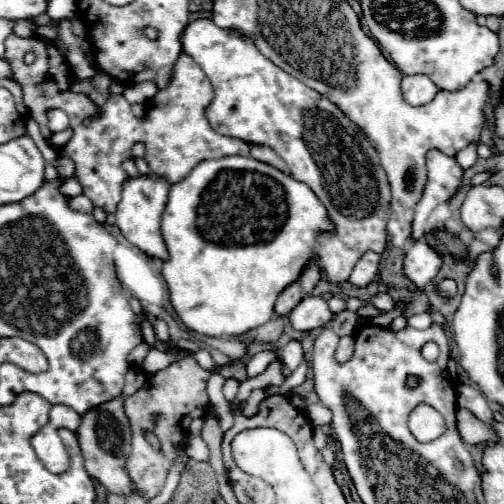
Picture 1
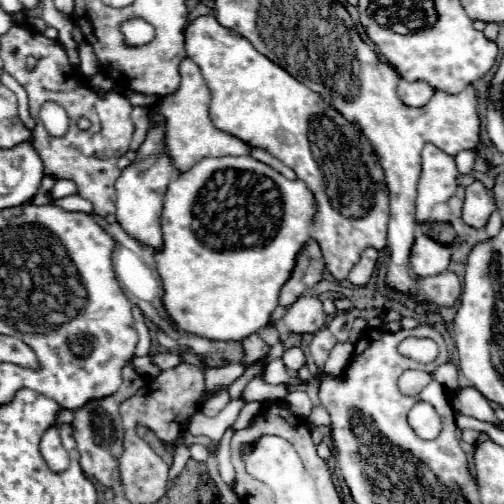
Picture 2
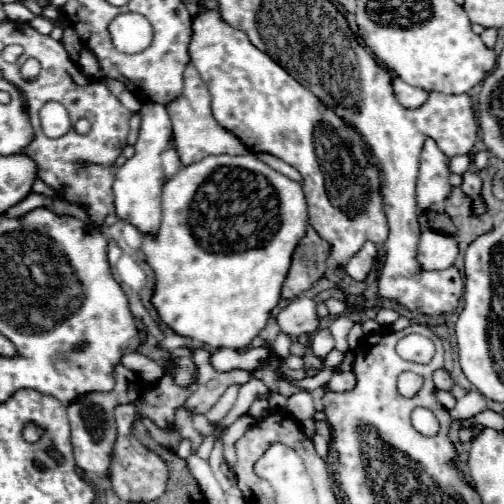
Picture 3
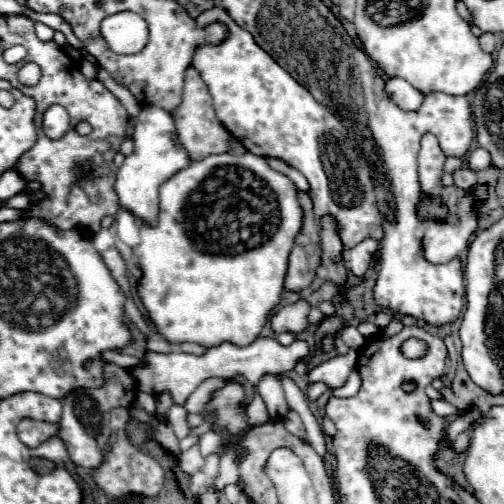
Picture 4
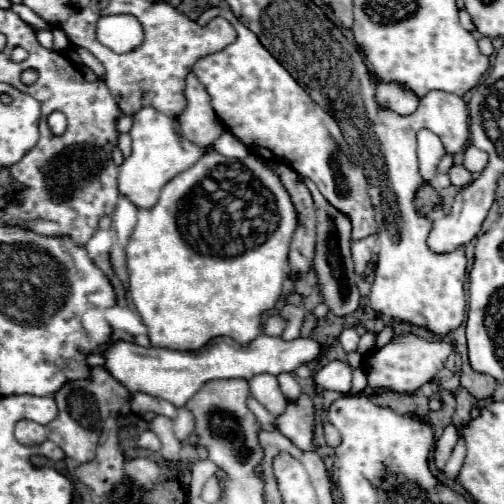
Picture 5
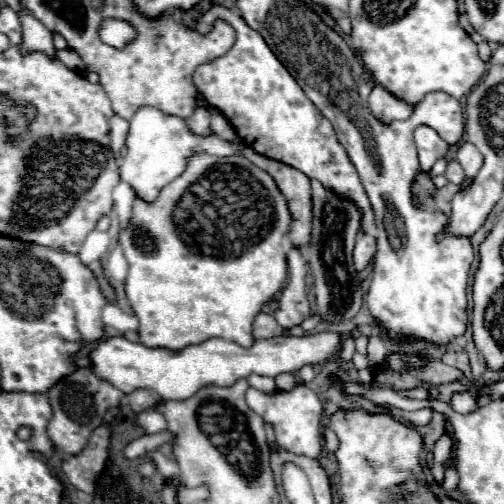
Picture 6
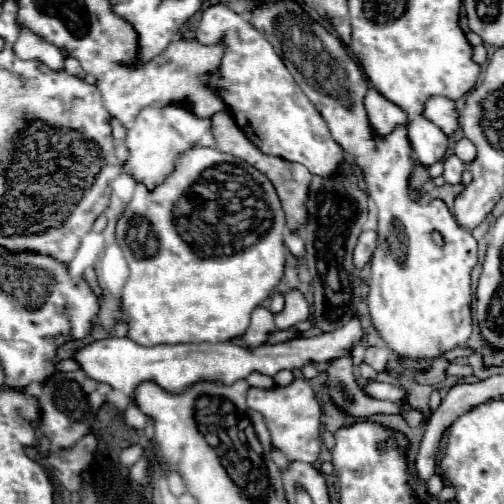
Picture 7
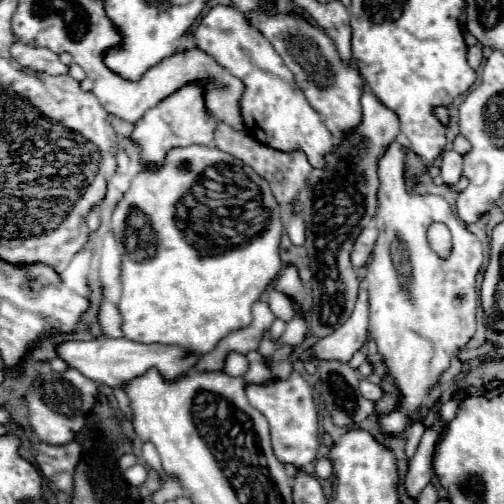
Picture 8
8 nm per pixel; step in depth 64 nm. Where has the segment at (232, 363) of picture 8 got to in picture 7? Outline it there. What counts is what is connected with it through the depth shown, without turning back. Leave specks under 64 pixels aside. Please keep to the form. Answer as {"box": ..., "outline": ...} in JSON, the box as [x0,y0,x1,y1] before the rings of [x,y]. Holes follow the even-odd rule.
{"box":[76,318,362,396],"outline":[[[352,318],[346,326],[340,326],[334,332],[324,332],[318,336],[300,336],[278,344],[260,344],[260,348],[236,348],[232,342],[216,342],[216,344],[160,344],[160,346],[140,346],[134,340],[110,336],[90,346],[78,350],[76,360],[82,370],[104,384],[132,396],[132,392],[144,382],[152,380],[164,388],[164,392],[186,392],[196,382],[212,380],[214,384],[234,384],[240,378],[248,378],[252,372],[260,372],[266,376],[274,376],[280,370],[302,368],[312,362],[330,362],[344,354],[350,354],[352,346],[362,340],[362,324],[358,318]]]}

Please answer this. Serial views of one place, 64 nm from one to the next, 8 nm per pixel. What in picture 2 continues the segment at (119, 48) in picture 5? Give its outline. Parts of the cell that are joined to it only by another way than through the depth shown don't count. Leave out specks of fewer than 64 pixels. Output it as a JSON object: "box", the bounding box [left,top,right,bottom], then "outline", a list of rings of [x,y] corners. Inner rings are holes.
{"box":[126,20,154,44],"outline":[[[128,20],[126,22],[126,40],[128,44],[144,44],[148,42],[148,36],[152,40],[154,30],[144,20]]]}

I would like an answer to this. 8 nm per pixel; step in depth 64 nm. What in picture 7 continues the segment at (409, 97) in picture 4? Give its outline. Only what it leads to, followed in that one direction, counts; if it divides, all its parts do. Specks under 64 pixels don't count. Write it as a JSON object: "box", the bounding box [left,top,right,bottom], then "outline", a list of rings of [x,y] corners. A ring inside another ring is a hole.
{"box":[364,88,408,136],"outline":[[[376,88],[368,90],[364,104],[366,104],[370,124],[380,136],[390,134],[394,130],[394,126],[404,124],[408,120],[408,116],[404,116],[404,110],[396,108],[396,104],[392,104],[390,100],[384,100],[384,96],[380,96],[380,92],[376,92]]]}

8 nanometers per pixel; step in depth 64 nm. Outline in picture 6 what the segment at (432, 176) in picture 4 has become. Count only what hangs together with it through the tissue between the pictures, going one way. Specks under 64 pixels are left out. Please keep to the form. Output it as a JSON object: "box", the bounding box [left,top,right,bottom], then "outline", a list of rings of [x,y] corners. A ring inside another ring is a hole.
{"box":[414,126,448,174],"outline":[[[418,126],[414,132],[414,140],[416,140],[416,148],[418,148],[420,170],[430,174],[434,162],[448,152],[448,144],[428,126]]]}

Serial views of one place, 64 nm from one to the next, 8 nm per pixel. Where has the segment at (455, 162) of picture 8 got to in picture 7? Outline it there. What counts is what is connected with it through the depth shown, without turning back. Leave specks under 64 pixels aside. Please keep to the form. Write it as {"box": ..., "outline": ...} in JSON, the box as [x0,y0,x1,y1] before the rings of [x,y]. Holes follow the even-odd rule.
{"box":[444,154,464,184],"outline":[[[452,154],[444,160],[444,180],[448,184],[460,184],[462,182],[462,172],[464,172],[464,164],[456,154]]]}

